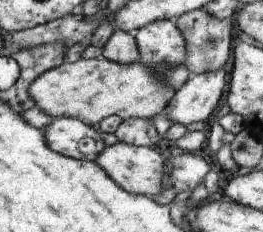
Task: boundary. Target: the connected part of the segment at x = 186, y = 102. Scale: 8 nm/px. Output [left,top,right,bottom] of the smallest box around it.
[165,68,226,126]

